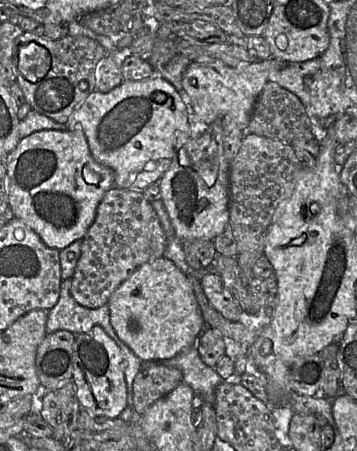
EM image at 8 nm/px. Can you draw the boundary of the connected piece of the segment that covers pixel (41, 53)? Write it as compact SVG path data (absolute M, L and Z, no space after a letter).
M36 42L19 46L18 71L30 82L44 78L51 67L49 51Z

